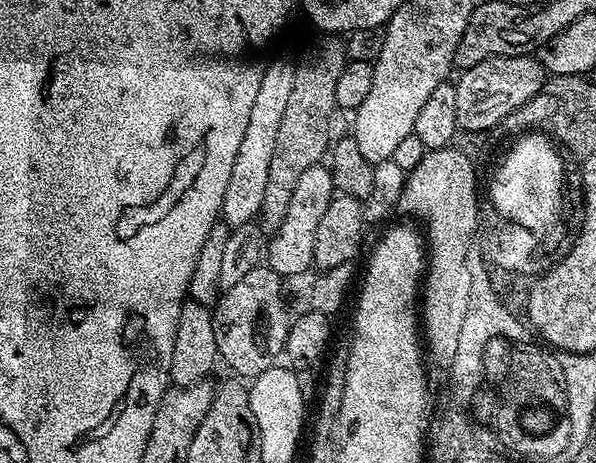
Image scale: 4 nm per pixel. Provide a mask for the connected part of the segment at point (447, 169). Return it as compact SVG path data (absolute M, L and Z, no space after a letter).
M451 146L425 151L418 167L407 173L407 182L397 206L399 213L408 214L424 224L422 228L426 239L425 274L432 274L432 278L468 278L462 254L476 216L472 188L473 170L468 166L470 156L457 148Z

